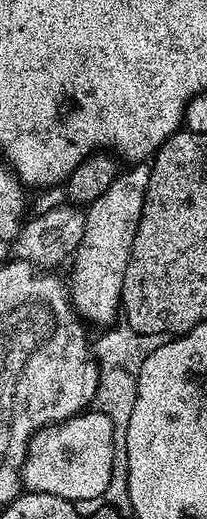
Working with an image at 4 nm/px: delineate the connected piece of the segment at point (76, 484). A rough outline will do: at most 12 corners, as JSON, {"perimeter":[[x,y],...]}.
{"perimeter":[[101,410],[40,428],[22,487],[106,497],[113,422]]}

